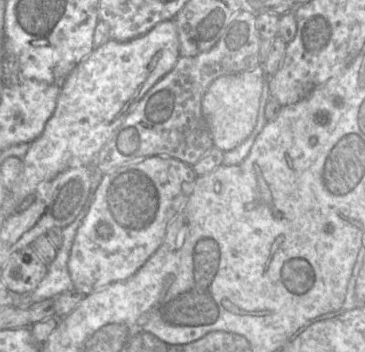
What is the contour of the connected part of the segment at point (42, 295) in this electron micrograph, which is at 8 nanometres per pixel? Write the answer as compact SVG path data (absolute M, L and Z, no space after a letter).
M89 207L82 208L76 219L68 226L62 228L63 243L57 249L57 254L53 262L47 267L46 276L38 287L30 292L26 299L31 303L36 303L74 289L68 270L68 259L76 236L76 232L89 211Z

